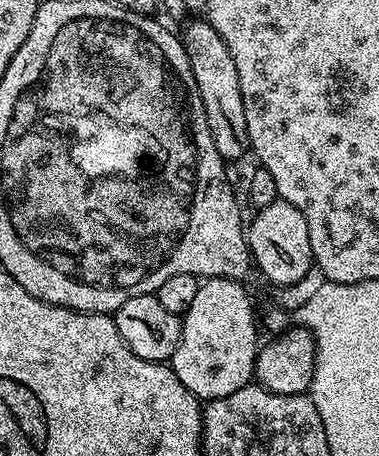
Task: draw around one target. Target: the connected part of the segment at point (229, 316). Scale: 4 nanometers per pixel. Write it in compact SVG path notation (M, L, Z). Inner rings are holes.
M221 276L205 279L190 310L186 310L182 317L180 341L172 355L170 367L174 374L178 374L178 382L182 382L182 386L186 386L186 390L193 392L201 402L226 398L226 394L234 394L234 390L242 390L253 383L258 351L258 316L252 313L252 300L244 286L239 280L227 280Z

